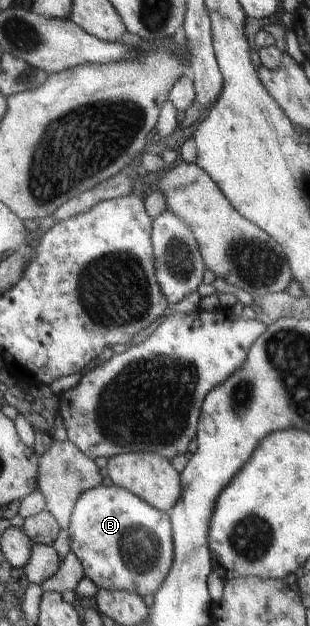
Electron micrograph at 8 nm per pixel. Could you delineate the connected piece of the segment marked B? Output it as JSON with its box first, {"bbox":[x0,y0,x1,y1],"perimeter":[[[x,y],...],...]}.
{"bbox":[70,486,176,595],"perimeter":[[[99,486],[86,491],[78,501],[70,527],[72,551],[84,565],[85,575],[110,590],[132,590],[141,594],[155,595],[164,588],[176,564],[176,531],[169,512],[161,511],[130,489],[121,486]]]}

